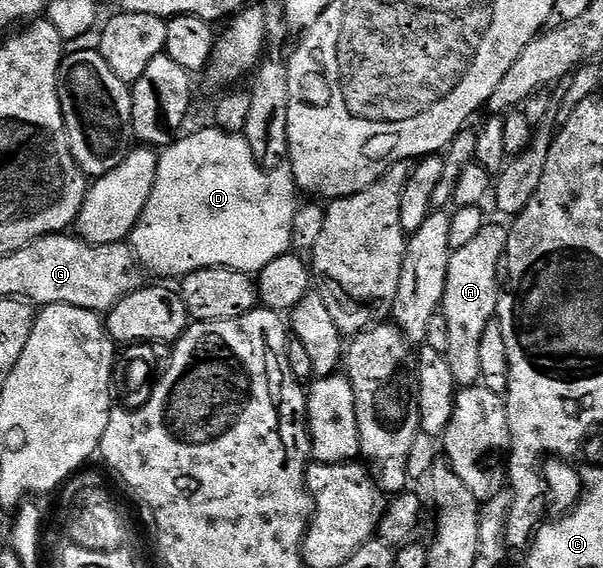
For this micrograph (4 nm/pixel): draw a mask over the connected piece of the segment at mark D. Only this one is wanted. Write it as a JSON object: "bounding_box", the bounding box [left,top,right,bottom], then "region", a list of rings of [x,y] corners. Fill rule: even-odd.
{"bounding_box":[128,126,300,278],"region":[[[211,126],[211,128],[202,128],[199,132],[192,133],[191,136],[186,135],[179,135],[173,144],[161,149],[158,159],[156,186],[152,188],[152,198],[148,200],[148,206],[144,208],[144,214],[140,216],[140,222],[136,222],[136,226],[130,231],[128,237],[130,247],[138,255],[138,260],[141,262],[143,269],[150,274],[155,272],[158,276],[181,278],[205,268],[231,268],[232,270],[240,270],[251,274],[262,272],[264,266],[268,266],[268,262],[272,262],[275,258],[280,258],[286,252],[291,251],[294,243],[292,222],[294,221],[294,213],[300,204],[300,199],[298,200],[300,189],[294,183],[292,170],[288,166],[269,170],[262,168],[256,162],[256,158],[252,154],[252,146],[248,146],[245,135],[237,132],[226,132],[220,127]]]}

